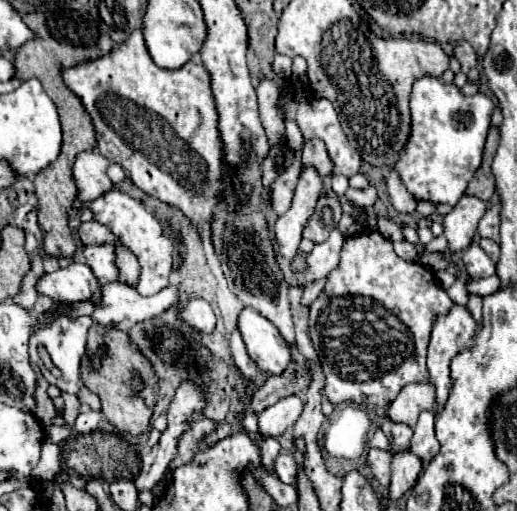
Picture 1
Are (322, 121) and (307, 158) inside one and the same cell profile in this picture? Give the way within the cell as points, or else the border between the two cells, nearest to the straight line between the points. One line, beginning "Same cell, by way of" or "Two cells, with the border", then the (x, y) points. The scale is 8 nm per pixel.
Two cells, with the border (306, 141), (313, 138), (320, 138), (326, 144), (328, 153), (330, 154), (332, 161), (334, 162), (334, 170), (332, 171), (332, 174)

